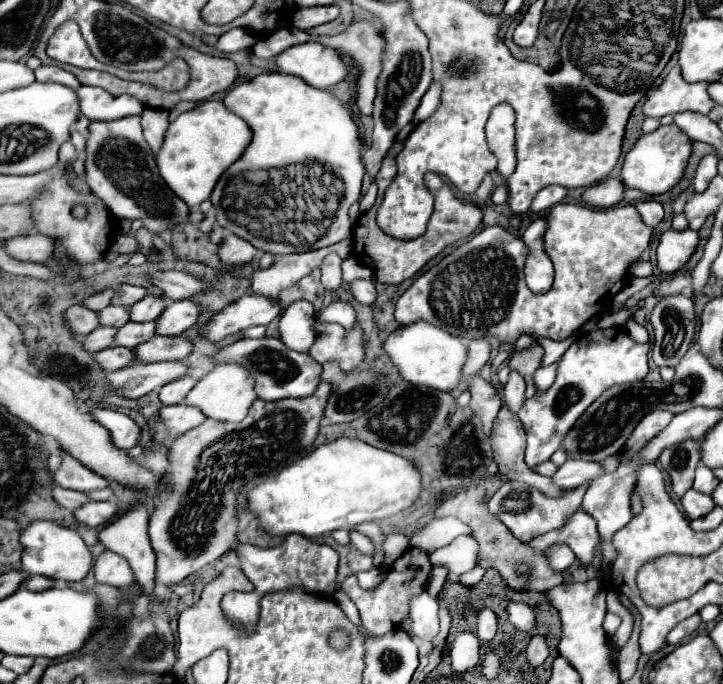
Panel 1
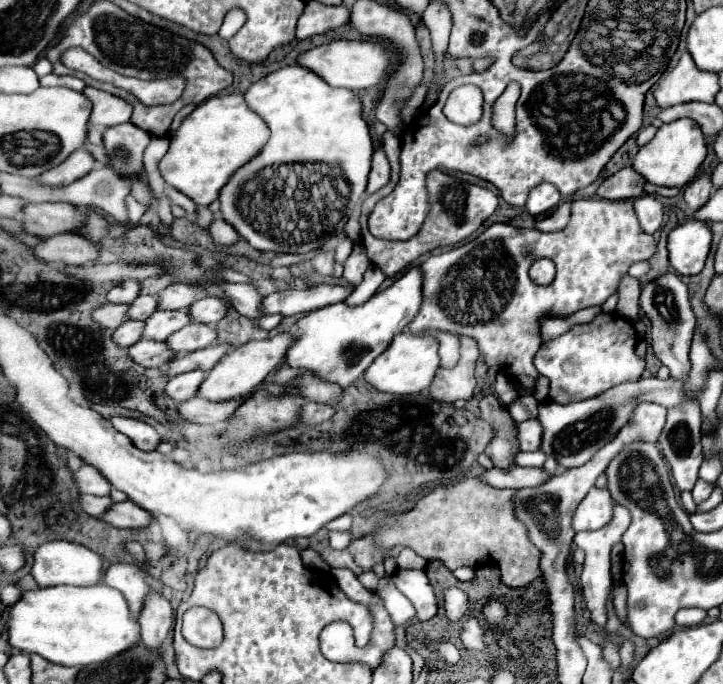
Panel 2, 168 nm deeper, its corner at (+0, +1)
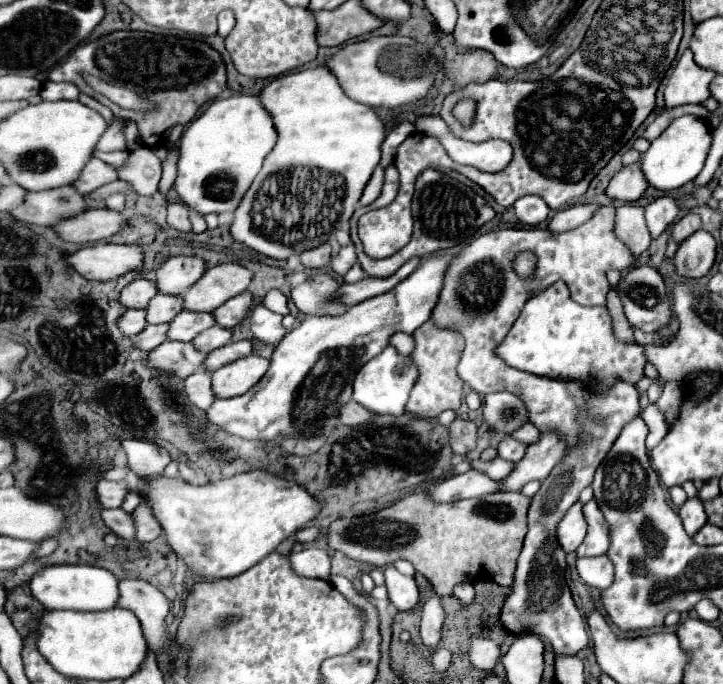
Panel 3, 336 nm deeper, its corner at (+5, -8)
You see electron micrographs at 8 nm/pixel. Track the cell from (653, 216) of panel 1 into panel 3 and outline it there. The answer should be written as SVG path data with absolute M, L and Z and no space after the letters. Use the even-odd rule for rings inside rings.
M632 204L620 206L616 210L616 234L620 236L620 240L624 240L624 244L632 248L634 254L646 252L652 238L646 226L644 208Z

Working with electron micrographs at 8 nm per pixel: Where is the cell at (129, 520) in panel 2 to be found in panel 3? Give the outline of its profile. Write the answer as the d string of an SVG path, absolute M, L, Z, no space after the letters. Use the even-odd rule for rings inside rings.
M140 504L132 512L132 520L134 520L134 526L136 526L136 540L138 542L156 540L162 534L160 524L156 522L156 518L152 516L152 510L146 504Z

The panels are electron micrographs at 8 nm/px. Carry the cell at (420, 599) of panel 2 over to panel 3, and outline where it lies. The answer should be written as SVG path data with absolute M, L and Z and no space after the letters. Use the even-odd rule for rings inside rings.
M386 566L384 576L386 576L386 588L388 588L390 602L400 612L408 612L408 610L418 606L420 590L418 590L418 584L412 576L400 574L394 566Z

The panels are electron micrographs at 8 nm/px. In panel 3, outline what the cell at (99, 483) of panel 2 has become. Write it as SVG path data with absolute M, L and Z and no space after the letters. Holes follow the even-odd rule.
M98 480L96 484L96 498L104 508L118 508L126 494L128 494L128 486L124 482Z

